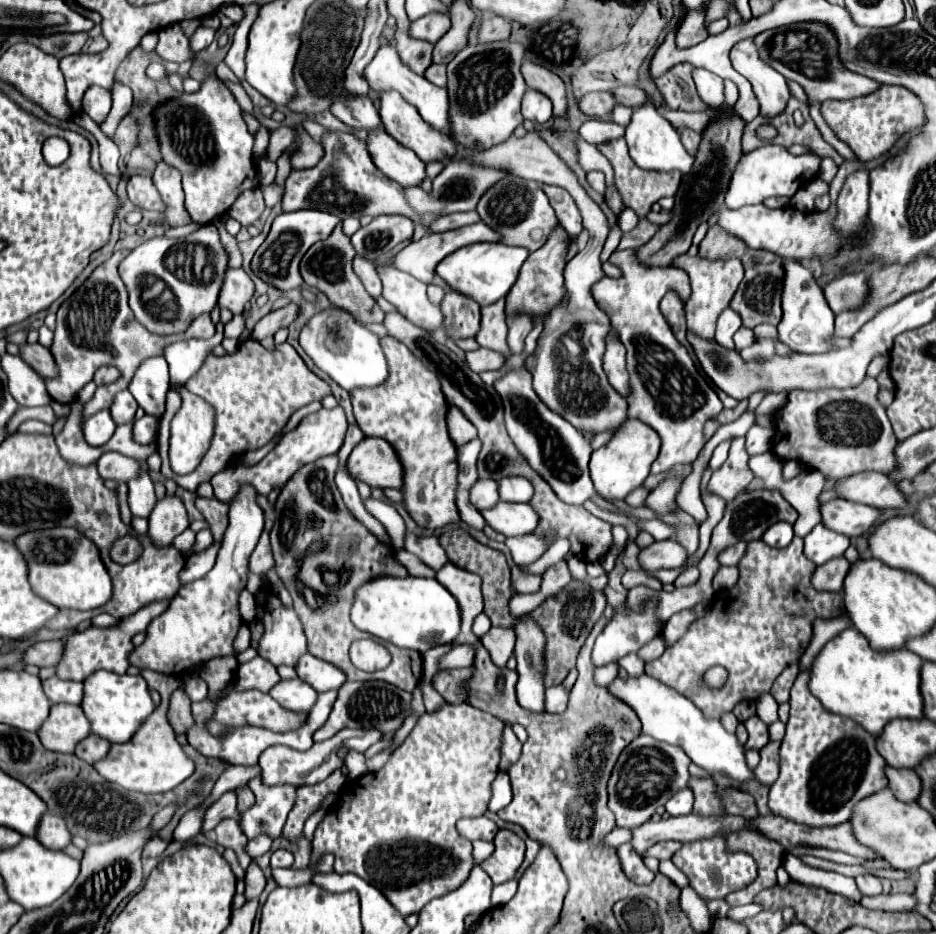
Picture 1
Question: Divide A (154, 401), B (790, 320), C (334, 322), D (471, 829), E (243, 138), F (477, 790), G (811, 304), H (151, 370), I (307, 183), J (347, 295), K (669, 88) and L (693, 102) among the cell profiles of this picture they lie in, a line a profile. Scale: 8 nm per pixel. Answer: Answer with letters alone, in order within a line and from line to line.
A H
B G
C
D
E
F
I
J
K L

